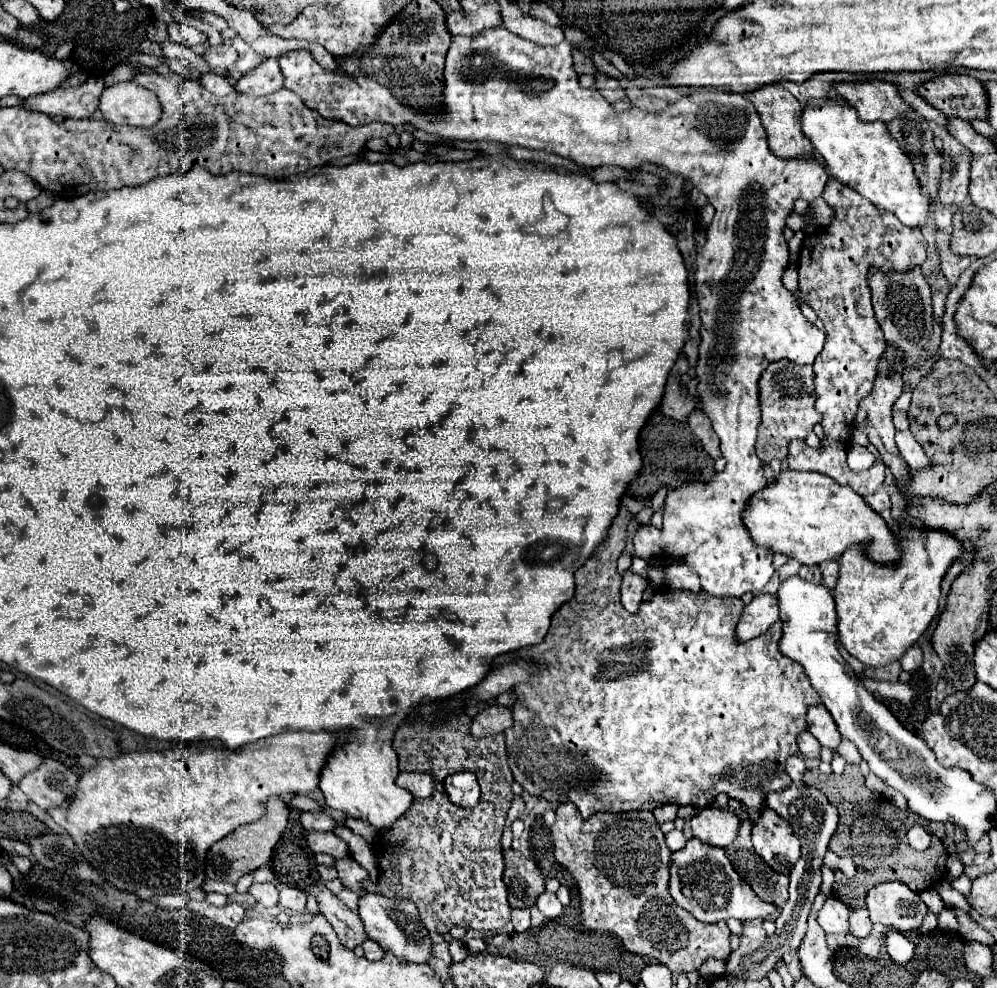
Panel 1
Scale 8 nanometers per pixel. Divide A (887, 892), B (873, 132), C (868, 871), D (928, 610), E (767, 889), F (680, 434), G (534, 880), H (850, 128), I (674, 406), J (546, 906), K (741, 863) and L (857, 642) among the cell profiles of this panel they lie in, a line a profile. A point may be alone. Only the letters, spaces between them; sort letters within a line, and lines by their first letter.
A
B H
C
D L
E K
F
G
I
J

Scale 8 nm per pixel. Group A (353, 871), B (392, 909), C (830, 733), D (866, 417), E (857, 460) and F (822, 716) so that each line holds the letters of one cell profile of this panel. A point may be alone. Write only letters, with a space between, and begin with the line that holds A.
A
B
C F
D
E

